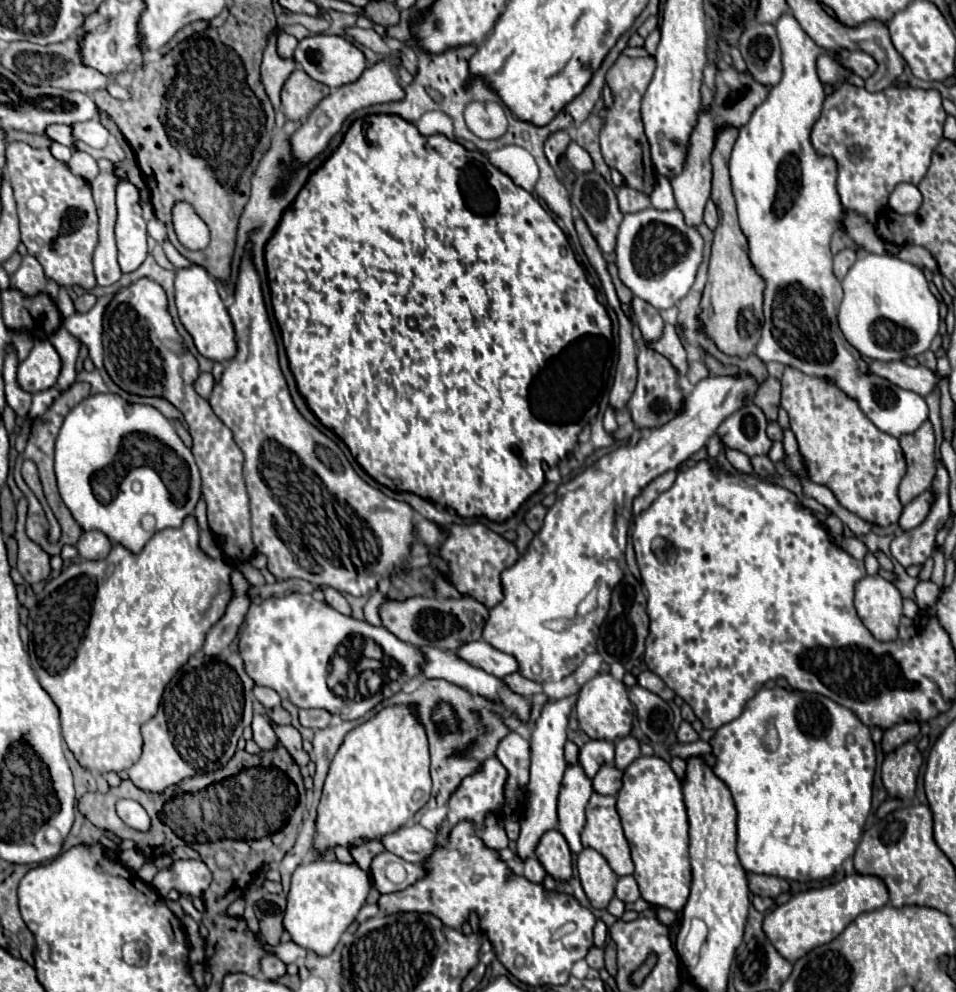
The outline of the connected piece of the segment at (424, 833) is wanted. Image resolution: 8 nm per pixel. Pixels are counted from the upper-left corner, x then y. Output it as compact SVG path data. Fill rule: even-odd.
M421 824L401 826L399 830L385 834L381 838L381 844L385 846L385 850L413 864L423 862L433 852L435 842L437 842L435 832L425 830Z

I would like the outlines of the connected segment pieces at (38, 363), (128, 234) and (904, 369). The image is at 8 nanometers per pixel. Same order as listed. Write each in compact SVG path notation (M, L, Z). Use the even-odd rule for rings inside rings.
M37 338L27 360L19 364L17 370L19 386L31 394L49 390L55 386L61 368L63 368L63 360L59 358L53 344L47 338Z
M123 162L113 164L113 172L119 178L117 184L117 248L119 266L125 274L137 270L147 258L147 228L141 216L139 190L127 178L127 166Z
M873 360L867 364L867 372L875 374L879 378L889 380L891 384L905 388L905 390L913 390L921 396L927 396L933 386L939 382L937 374L933 374L929 368L925 366L907 366L905 362L879 362Z

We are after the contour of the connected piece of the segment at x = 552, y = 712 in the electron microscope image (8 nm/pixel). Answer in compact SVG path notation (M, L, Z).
M575 698L565 700L551 700L541 710L541 716L537 718L533 736L531 736L531 782L527 786L527 800L525 800L525 816L521 820L521 836L517 840L517 854L525 860L533 854L539 838L543 832L557 826L557 794L565 772L565 756L563 746L567 742L567 718L573 708Z

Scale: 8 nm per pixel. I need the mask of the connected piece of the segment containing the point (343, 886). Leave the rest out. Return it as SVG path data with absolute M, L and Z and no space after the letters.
M309 860L297 866L291 878L291 890L287 894L287 910L283 926L291 934L293 942L317 952L319 956L331 954L335 944L347 926L355 920L359 908L371 890L369 874L359 868L357 862L345 864L339 860Z

